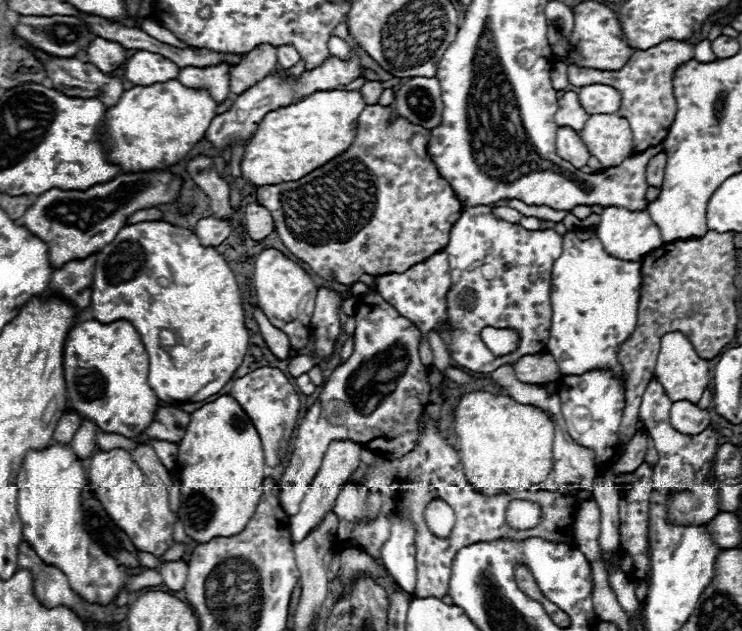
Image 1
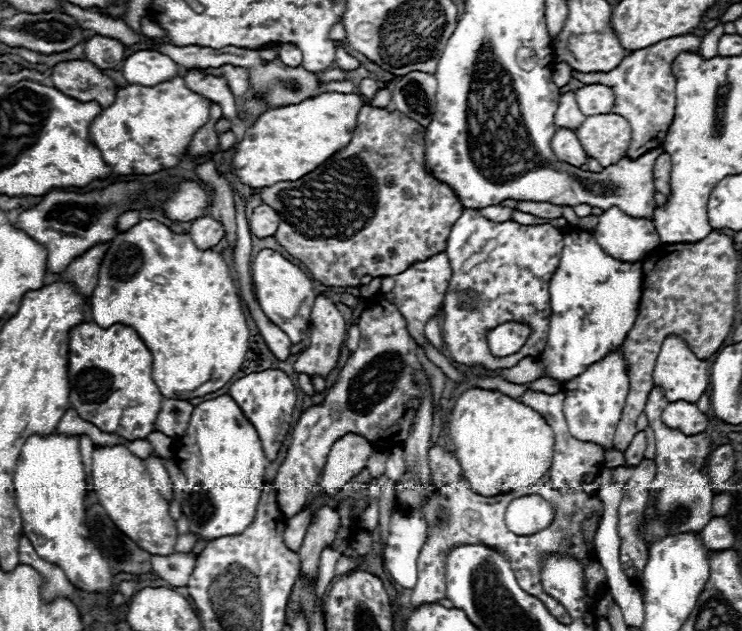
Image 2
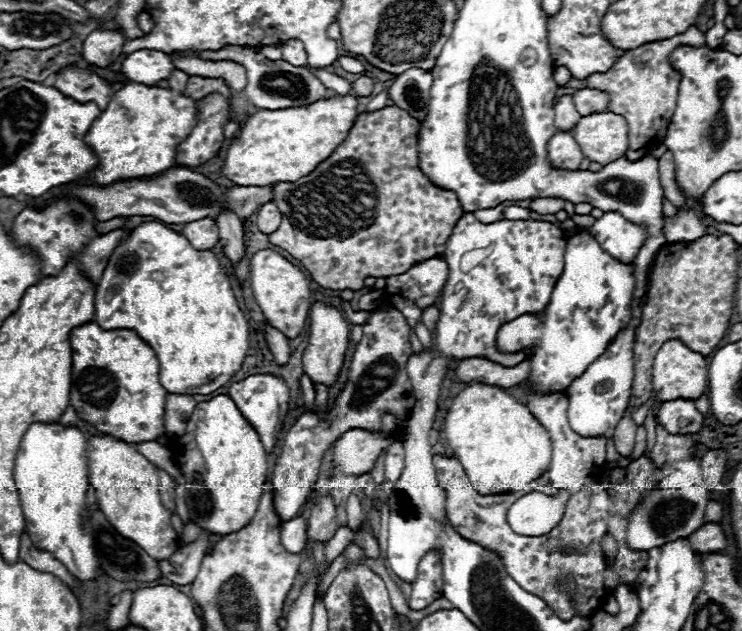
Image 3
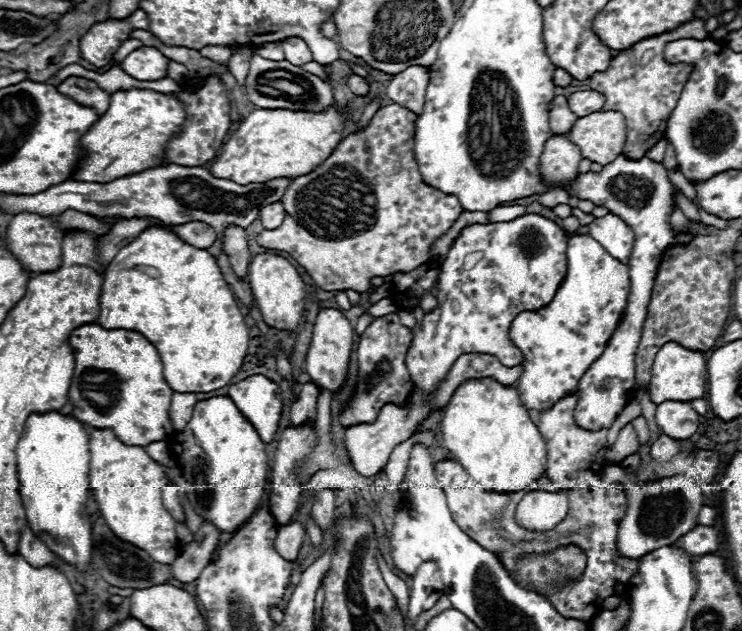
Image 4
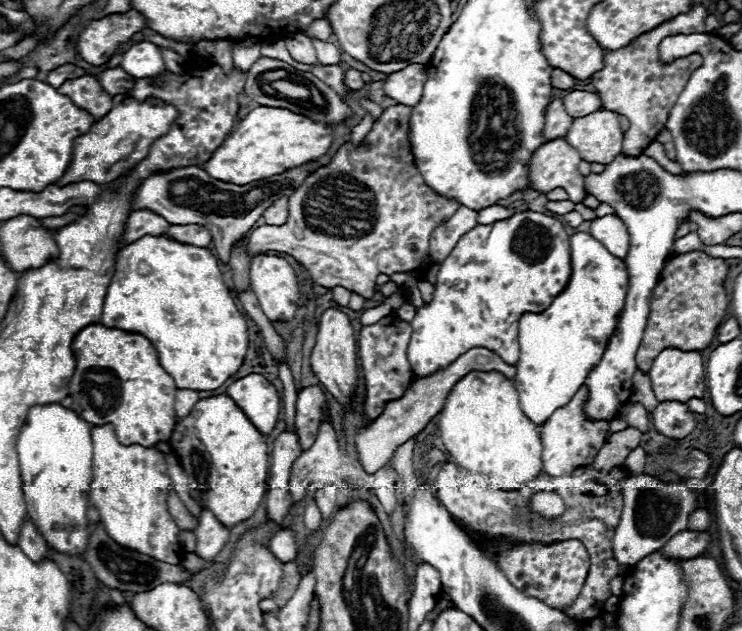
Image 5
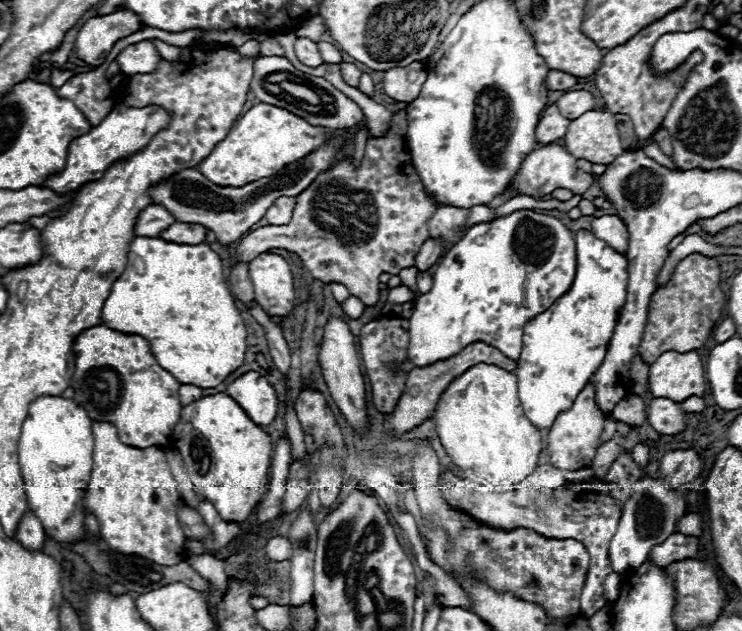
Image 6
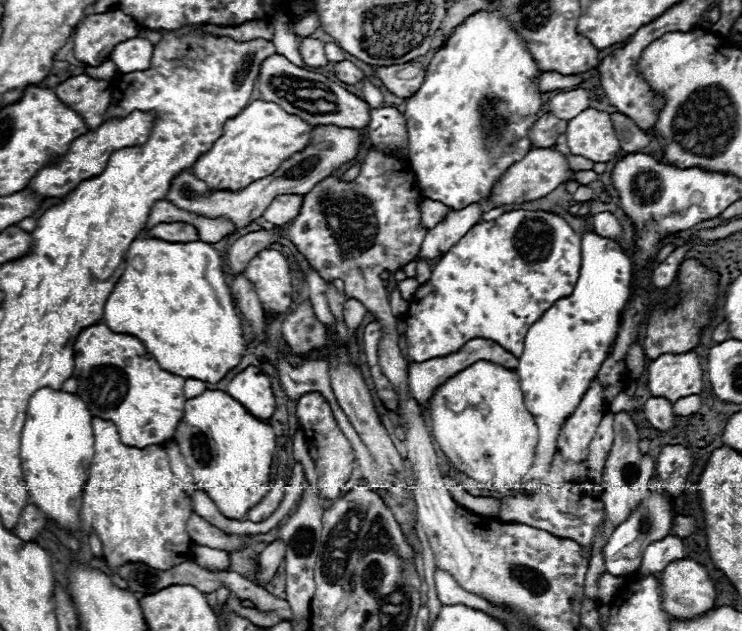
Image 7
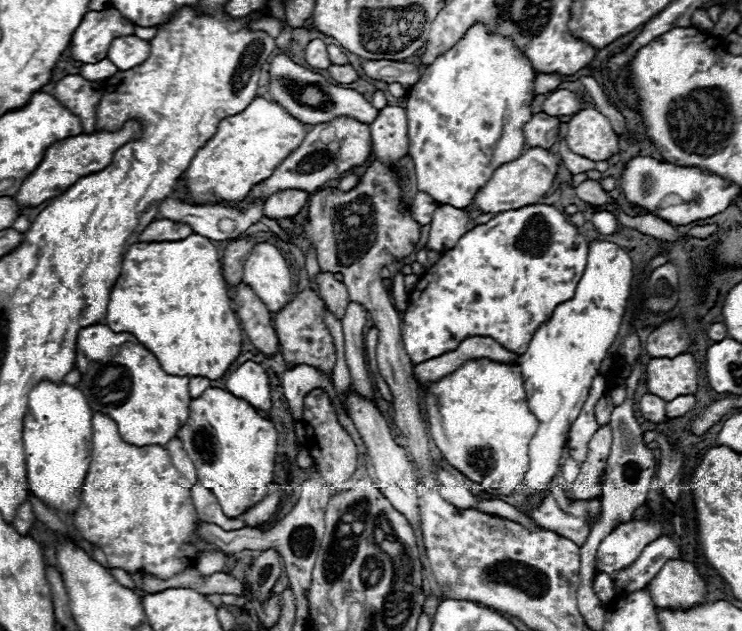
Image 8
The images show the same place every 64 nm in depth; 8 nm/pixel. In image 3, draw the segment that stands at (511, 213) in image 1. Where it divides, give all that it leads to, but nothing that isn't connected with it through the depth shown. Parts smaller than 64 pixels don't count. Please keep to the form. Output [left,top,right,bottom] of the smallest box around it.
[474,206,504,224]

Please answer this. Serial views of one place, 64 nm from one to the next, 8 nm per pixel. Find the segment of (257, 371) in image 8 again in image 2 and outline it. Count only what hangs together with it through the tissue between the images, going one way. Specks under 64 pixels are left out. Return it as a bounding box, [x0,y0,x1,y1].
[228,370,296,462]

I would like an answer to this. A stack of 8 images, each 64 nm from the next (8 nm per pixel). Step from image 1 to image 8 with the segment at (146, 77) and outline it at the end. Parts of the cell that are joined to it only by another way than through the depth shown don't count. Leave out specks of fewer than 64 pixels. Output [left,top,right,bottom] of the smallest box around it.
[108,36,150,70]

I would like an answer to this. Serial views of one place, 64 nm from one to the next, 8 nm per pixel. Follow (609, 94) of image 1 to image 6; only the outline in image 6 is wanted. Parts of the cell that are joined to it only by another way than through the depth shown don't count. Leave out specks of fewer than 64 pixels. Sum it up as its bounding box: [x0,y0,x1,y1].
[558,90,596,120]

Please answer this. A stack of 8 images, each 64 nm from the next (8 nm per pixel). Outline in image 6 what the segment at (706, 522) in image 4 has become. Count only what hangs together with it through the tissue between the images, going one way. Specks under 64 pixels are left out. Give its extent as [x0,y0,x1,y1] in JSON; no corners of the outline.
[678,514,702,536]

